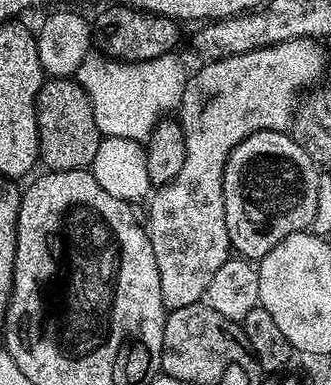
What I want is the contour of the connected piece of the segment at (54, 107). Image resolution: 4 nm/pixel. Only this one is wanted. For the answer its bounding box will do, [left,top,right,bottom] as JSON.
[36,77,103,171]

